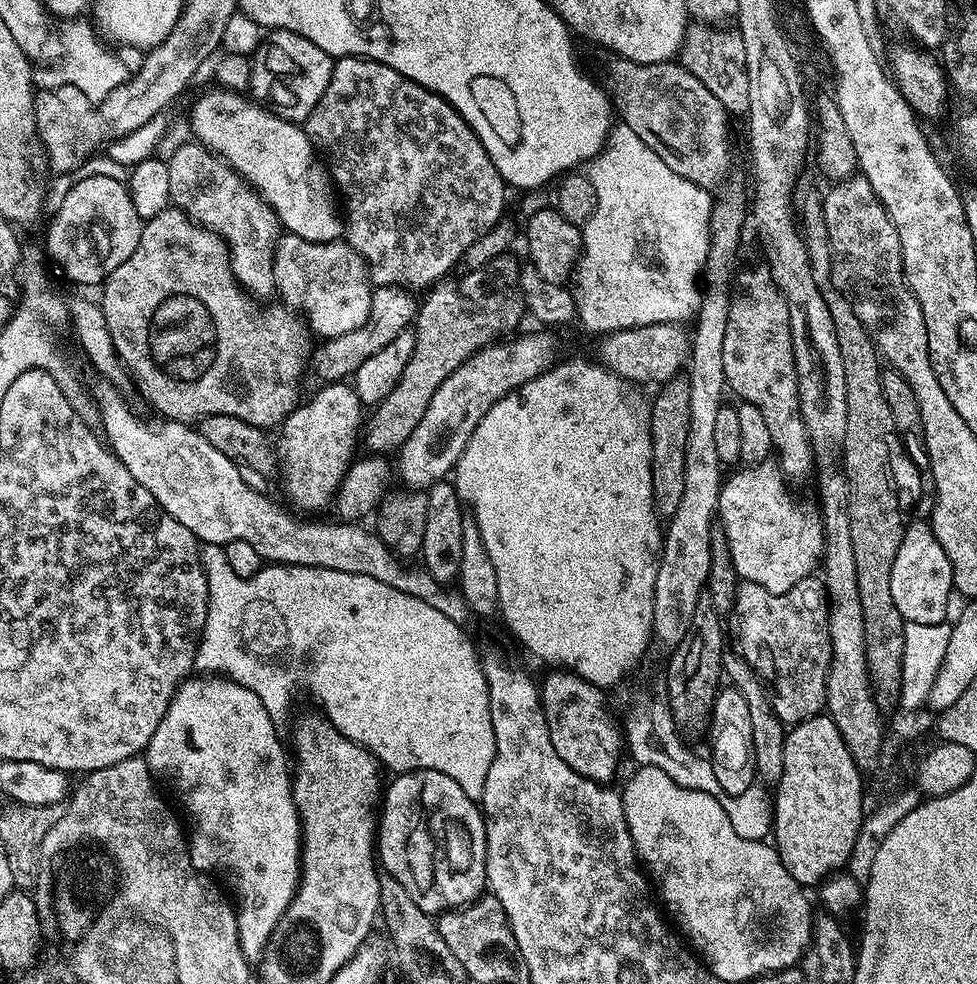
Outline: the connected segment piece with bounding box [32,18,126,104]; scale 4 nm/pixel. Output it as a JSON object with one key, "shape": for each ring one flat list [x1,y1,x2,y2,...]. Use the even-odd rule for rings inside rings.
{"shape":[[72,18,62,30,62,44,64,52,55,68,37,67,32,73,33,87,39,91,52,91,55,88,64,88,74,85,90,100,97,104,106,99,108,91,116,88,126,79,123,64,116,55,102,44,103,39,95,34,86,18],[102,41,102,42,101,42]]}

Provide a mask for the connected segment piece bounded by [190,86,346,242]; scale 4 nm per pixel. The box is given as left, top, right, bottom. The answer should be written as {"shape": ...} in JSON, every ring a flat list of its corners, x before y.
{"shape":[[221,86,213,87,209,92,202,93,192,104,191,135,205,148,221,157,224,163,231,166,239,176,243,176,276,211,281,225,291,235,306,238,310,242,330,242,341,239,346,224,338,207,338,192,329,169,318,159,307,131,299,123,284,119,279,111,263,103,253,102,239,91]]}

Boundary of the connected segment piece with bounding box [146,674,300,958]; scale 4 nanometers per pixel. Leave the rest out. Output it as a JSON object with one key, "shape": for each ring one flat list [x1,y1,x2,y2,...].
{"shape":[[196,674,185,679,184,683,177,688,162,722,158,722,158,730,154,730,146,749,148,771,153,774,161,772,180,791,180,800,184,803,189,818,193,820,192,832,190,828,190,839,188,840,190,862,201,874,212,874,212,871,216,871,232,887,232,892,236,895,236,900,234,899,236,938,241,952,248,958,259,957,260,953,264,951,264,946,274,926,288,908,296,893,296,885,300,882,300,815,296,812,296,803,292,797,290,760,289,757,288,760,284,757,284,748,280,745,276,732,278,732,277,725,272,723,270,714,266,714,266,706,262,706,258,694,246,690,246,686,220,674]]}

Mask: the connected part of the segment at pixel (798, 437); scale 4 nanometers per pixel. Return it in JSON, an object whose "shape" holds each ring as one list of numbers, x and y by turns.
{"shape":[[760,262,753,268,748,268,740,277,730,292,728,302,728,325,722,338,722,370,724,383,740,395,745,404,753,404,762,412,766,422,766,430,772,439,775,455,780,455,778,467,785,477,804,476,813,471,814,457,812,444,808,441,808,431,804,419,800,417,800,403,796,394,796,367,792,354,792,335,790,334,790,310,782,298,776,283,772,281,772,270,767,263]]}

